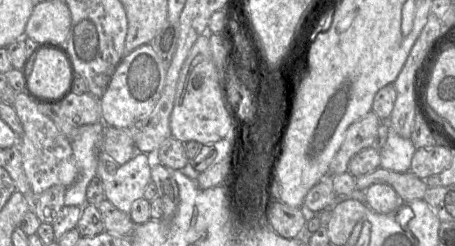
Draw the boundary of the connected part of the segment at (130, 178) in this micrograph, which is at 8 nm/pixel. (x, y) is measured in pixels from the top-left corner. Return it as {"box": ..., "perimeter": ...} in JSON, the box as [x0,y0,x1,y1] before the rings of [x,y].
{"box":[96,152,155,214],"perimeter":[[[98,152],[96,177],[103,182],[106,199],[116,208],[129,214],[132,204],[143,198],[146,187],[152,182],[151,167],[154,164],[154,155],[155,153],[136,152],[127,163],[118,165],[109,155]]]}

